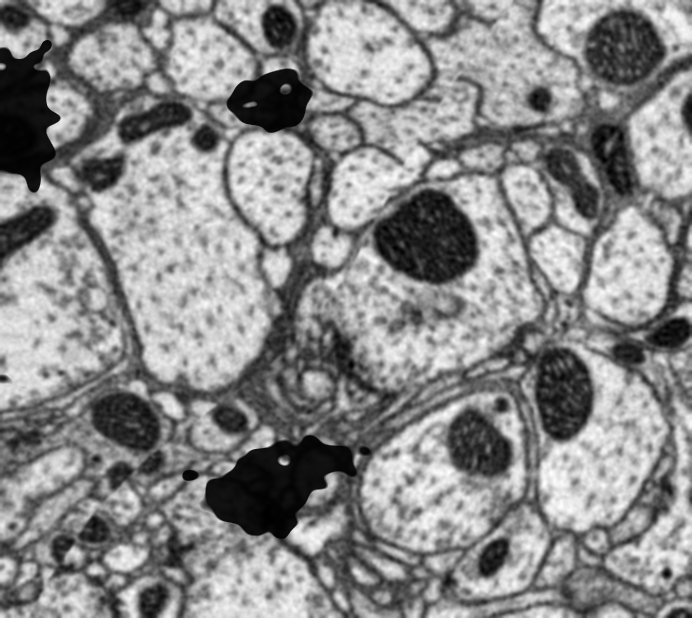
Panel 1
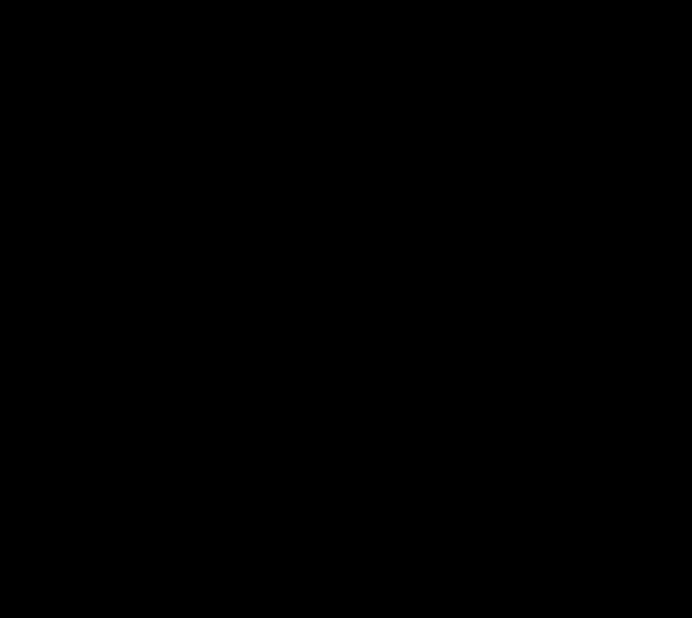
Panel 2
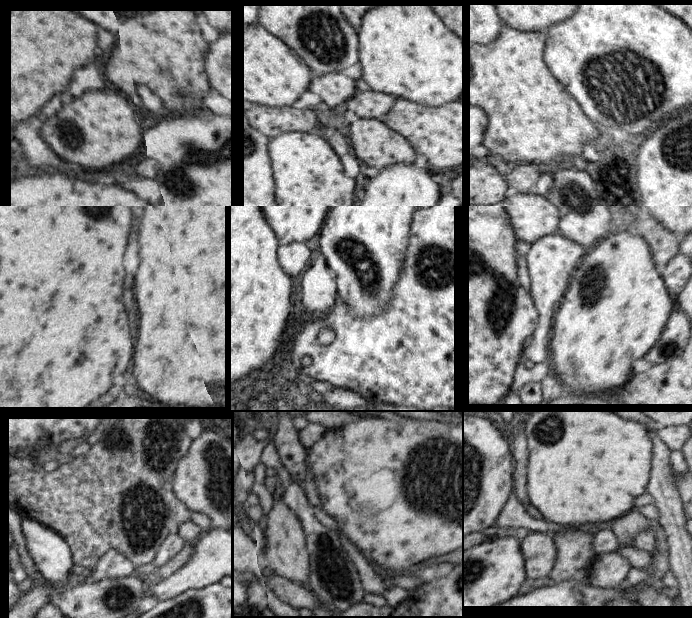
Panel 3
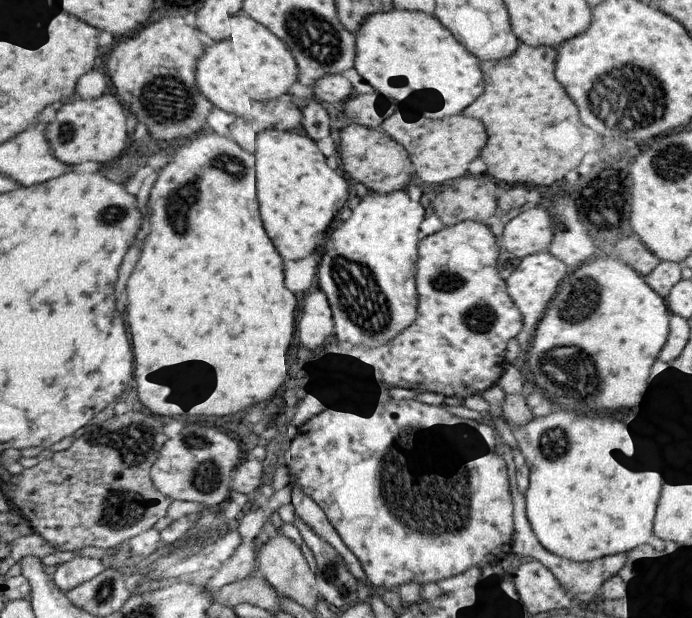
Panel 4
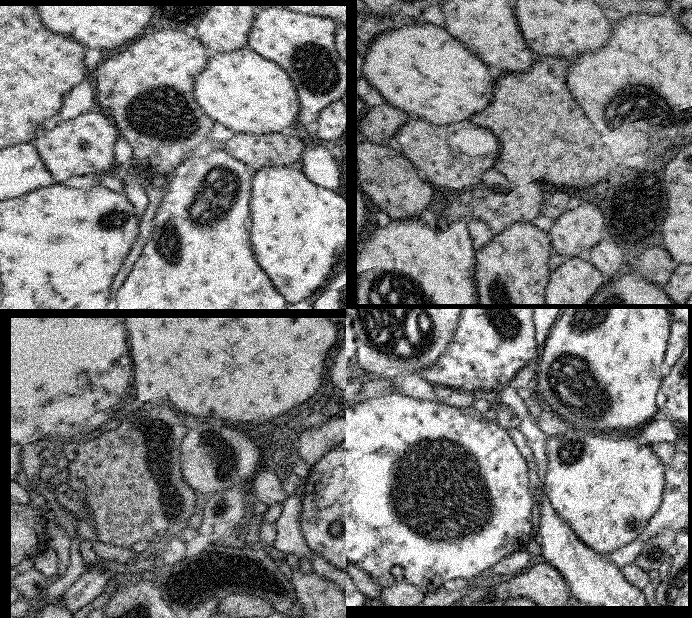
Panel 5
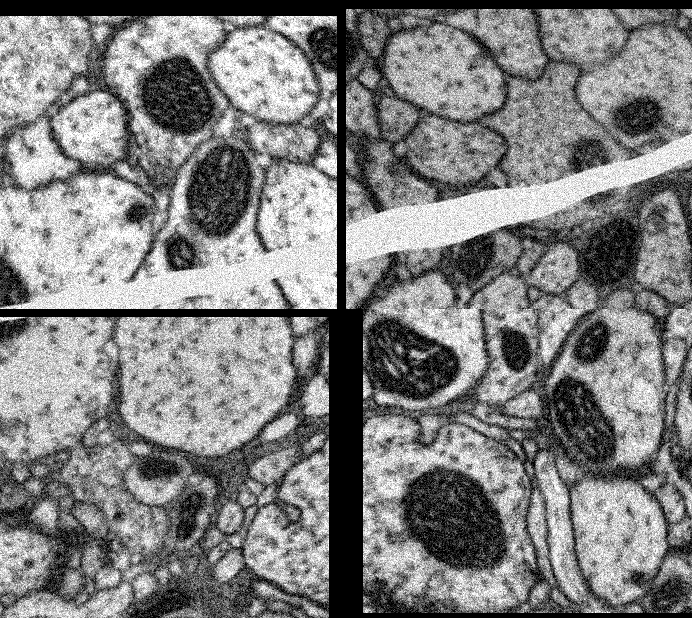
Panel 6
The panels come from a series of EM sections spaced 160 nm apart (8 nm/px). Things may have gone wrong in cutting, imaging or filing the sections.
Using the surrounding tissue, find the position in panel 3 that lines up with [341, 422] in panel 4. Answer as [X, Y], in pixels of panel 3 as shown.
[355, 436]

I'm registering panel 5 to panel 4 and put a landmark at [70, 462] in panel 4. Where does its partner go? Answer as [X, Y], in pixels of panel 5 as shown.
[101, 445]

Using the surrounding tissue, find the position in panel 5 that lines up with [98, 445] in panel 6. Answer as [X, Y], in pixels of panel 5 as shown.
[140, 425]

